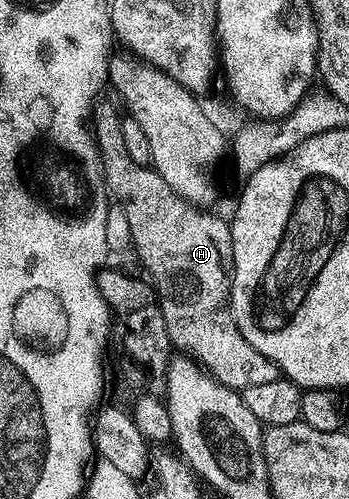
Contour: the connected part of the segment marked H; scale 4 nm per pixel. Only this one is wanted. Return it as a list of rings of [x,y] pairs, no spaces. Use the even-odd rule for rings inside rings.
[[[100,103],[93,112],[93,135],[95,148],[99,151],[99,161],[103,167],[103,180],[107,184],[110,199],[119,204],[125,212],[132,234],[133,252],[139,255],[144,270],[148,272],[146,275],[149,277],[151,287],[155,289],[161,314],[165,318],[165,330],[169,330],[172,345],[190,359],[202,364],[217,382],[234,388],[240,394],[249,386],[261,386],[264,382],[280,379],[278,366],[269,358],[265,358],[261,350],[253,350],[253,346],[245,342],[231,313],[230,223],[178,196],[173,186],[169,186],[169,182],[165,182],[165,178],[161,178],[161,174],[157,174],[154,168],[135,165],[125,150],[122,130],[124,117],[120,109],[118,107],[115,109],[111,104],[102,104]]]

